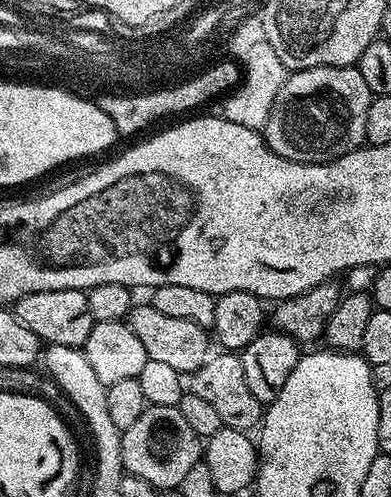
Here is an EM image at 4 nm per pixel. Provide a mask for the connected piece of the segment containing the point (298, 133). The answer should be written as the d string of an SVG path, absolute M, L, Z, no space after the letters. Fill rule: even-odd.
M355 66L298 68L286 75L275 106L267 114L263 135L267 146L291 162L326 164L366 143L367 110L374 94Z

